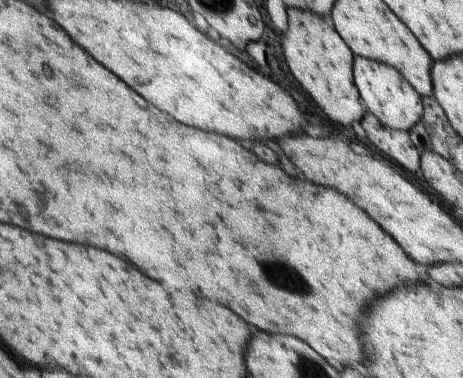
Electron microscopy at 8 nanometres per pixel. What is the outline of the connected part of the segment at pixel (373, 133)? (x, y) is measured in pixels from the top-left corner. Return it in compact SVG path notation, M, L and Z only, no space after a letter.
M367 107L360 119L369 143L373 143L383 155L407 171L417 171L420 167L420 152L413 145L411 132L385 127L379 119L369 113Z

